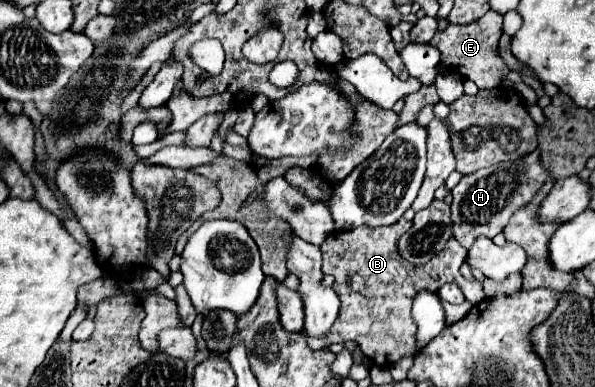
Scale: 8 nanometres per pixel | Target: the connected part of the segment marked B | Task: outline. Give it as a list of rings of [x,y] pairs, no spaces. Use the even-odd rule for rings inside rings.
[[[401,218],[401,222],[395,222],[393,226],[335,230],[321,244],[323,270],[325,274],[333,274],[333,290],[341,298],[339,318],[333,324],[329,342],[355,340],[363,354],[377,366],[391,366],[405,356],[415,356],[417,324],[411,320],[411,300],[419,290],[439,290],[443,284],[455,282],[469,302],[479,304],[485,300],[481,282],[469,282],[459,272],[461,262],[467,258],[467,250],[455,238],[451,238],[445,244],[445,250],[425,266],[413,266],[401,258],[397,242],[409,226],[411,222]]]

